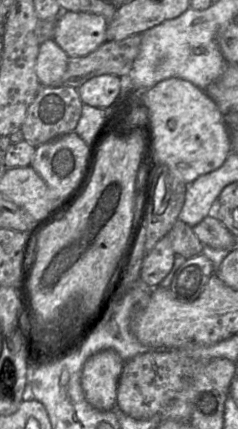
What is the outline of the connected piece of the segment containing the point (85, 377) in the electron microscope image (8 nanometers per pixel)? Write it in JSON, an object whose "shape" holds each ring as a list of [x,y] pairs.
{"shape":[[[102,350],[84,363],[81,387],[85,399],[100,411],[116,409],[118,380],[124,361],[114,350]]]}

